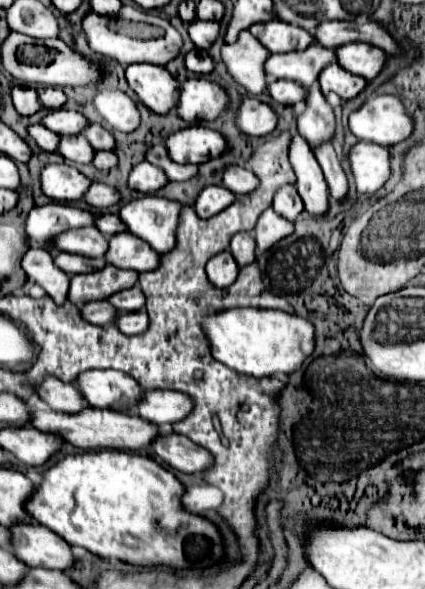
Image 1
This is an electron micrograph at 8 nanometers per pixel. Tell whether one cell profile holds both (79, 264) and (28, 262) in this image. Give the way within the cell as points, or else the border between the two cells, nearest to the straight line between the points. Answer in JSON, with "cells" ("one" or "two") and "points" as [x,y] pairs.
{"cells":"two","points":[[53,255],[55,265],[59,267],[60,270],[63,270],[65,273],[67,273],[67,275],[72,276]]}

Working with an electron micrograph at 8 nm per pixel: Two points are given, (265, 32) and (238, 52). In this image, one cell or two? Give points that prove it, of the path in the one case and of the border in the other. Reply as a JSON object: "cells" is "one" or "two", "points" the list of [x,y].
{"cells":"two","points":[[249,30],[272,54]]}

